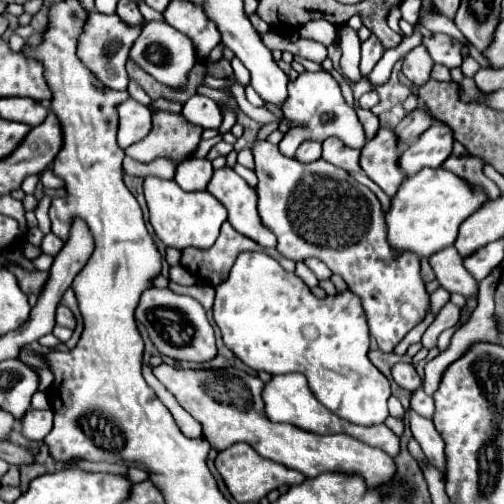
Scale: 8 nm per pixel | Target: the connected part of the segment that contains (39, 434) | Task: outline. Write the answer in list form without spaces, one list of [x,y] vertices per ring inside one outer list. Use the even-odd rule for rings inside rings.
[[[29,409],[21,421],[23,435],[31,441],[41,441],[51,431],[51,423],[53,423],[53,411],[51,409],[45,409],[45,411]]]

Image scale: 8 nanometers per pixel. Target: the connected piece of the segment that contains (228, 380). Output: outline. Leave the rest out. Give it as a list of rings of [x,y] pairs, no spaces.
[[[161,363],[159,367],[153,367],[155,377],[167,387],[167,391],[171,391],[175,395],[175,399],[179,401],[179,405],[195,419],[201,423],[203,427],[203,439],[209,441],[209,445],[221,453],[223,449],[229,449],[235,443],[247,443],[251,445],[259,455],[263,455],[265,459],[271,459],[275,463],[283,463],[289,469],[301,471],[305,477],[317,477],[321,473],[327,471],[343,471],[343,473],[361,473],[367,481],[367,485],[379,485],[379,483],[387,483],[393,475],[395,475],[395,463],[393,459],[377,449],[377,447],[369,447],[365,443],[361,443],[359,439],[351,437],[351,435],[315,435],[309,431],[303,431],[295,425],[287,425],[287,423],[271,423],[265,415],[263,409],[263,381],[255,375],[249,375],[237,367],[227,367],[227,369],[177,369],[171,367],[167,363]]]

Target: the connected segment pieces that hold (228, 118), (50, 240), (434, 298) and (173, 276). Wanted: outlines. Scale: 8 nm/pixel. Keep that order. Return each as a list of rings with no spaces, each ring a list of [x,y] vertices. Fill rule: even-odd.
[[[225,108],[222,110],[223,120],[222,124],[219,127],[219,134],[223,135],[230,131],[230,129],[234,126],[236,123],[236,113],[228,108]]]
[[[50,232],[42,239],[41,250],[43,253],[52,255],[54,257],[63,248],[63,246],[64,243],[62,240]]]
[[[437,287],[437,289],[431,293],[431,309],[433,309],[433,313],[437,313],[439,307],[443,307],[447,301],[449,301],[449,293],[447,293],[443,287]]]
[[[175,265],[169,269],[169,279],[179,285],[195,285],[197,283],[197,277],[187,273],[187,269],[183,269],[181,265]]]

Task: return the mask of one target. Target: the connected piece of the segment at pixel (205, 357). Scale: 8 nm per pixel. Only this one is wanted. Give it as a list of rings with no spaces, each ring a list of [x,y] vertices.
[[[147,289],[141,295],[141,301],[135,309],[137,321],[141,321],[149,333],[149,339],[159,349],[161,355],[167,355],[177,361],[203,363],[215,357],[215,335],[213,327],[207,321],[205,309],[193,297],[175,295],[169,289]]]

